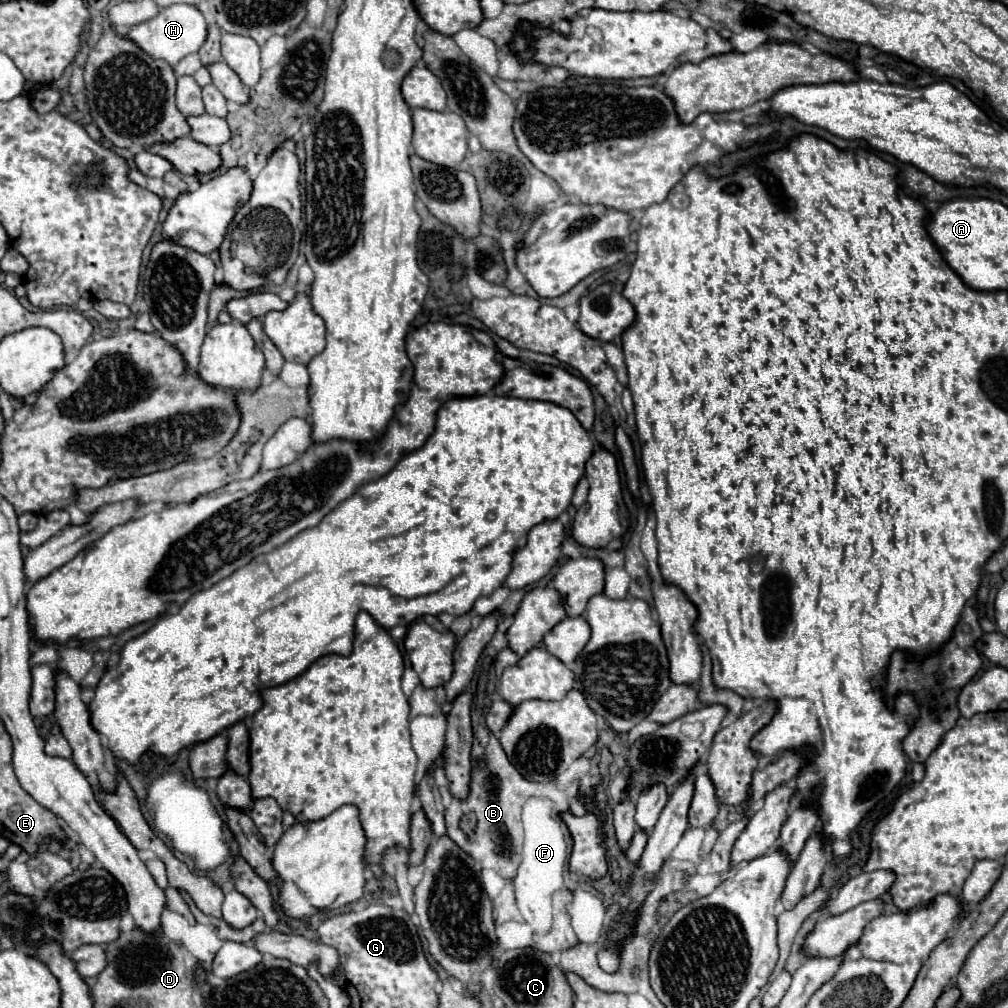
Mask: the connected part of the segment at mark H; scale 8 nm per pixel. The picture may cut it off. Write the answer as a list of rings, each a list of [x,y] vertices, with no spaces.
[[[192,4],[168,6],[168,8],[160,10],[158,16],[150,18],[126,32],[126,36],[130,40],[134,40],[144,52],[148,52],[152,58],[166,60],[170,66],[180,62],[184,56],[198,52],[200,46],[206,42],[206,34],[208,34],[208,22],[206,22],[204,14]]]

